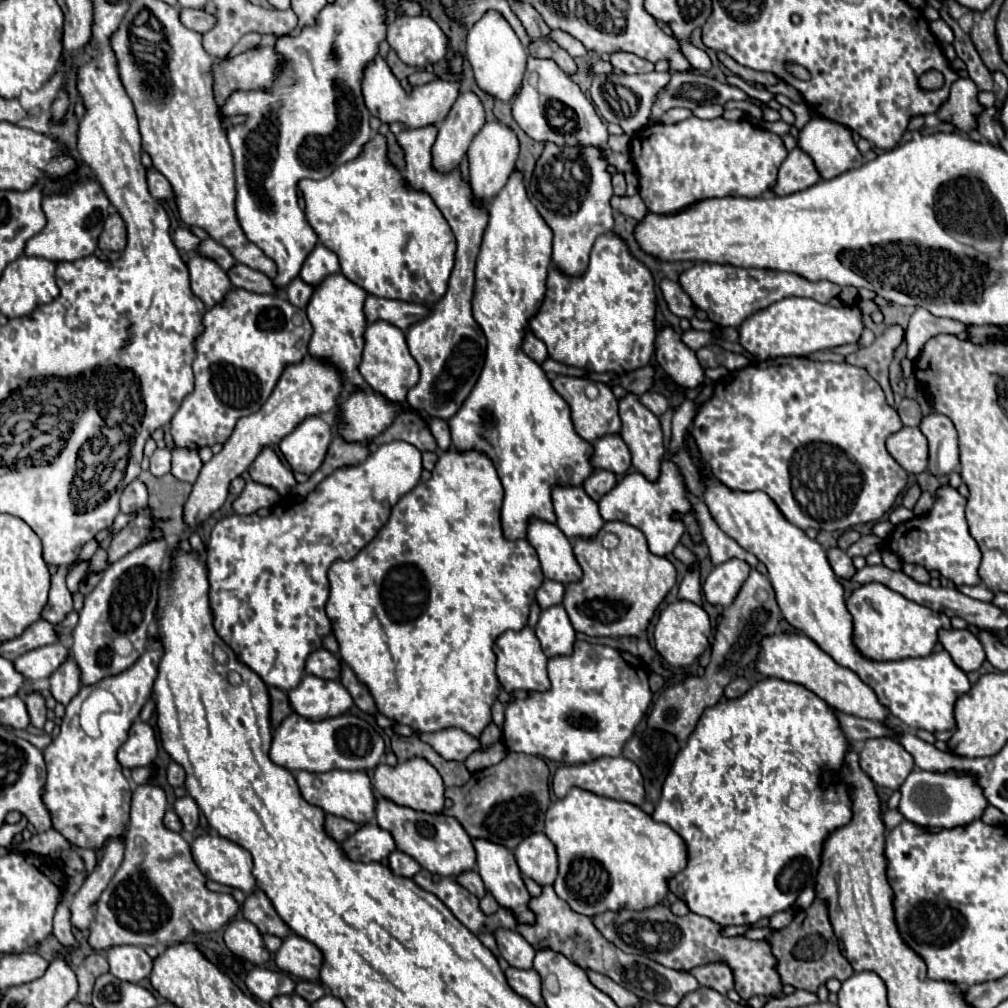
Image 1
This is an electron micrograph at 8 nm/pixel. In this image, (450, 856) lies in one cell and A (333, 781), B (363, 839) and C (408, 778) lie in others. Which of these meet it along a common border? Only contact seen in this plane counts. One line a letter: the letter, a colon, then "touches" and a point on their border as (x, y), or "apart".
A: touches (375, 807)
B: touches (388, 831)
C: touches (408, 806)

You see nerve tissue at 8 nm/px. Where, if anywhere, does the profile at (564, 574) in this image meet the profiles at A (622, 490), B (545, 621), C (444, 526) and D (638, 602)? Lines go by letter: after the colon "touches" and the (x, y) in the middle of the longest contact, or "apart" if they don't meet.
A: apart
B: apart
C: touches (537, 556)
D: touches (576, 561)

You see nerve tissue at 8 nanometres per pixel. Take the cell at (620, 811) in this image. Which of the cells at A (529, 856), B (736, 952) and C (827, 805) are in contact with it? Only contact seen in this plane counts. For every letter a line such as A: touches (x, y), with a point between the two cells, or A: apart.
A: touches (556, 855)
B: touches (626, 909)
C: touches (684, 845)

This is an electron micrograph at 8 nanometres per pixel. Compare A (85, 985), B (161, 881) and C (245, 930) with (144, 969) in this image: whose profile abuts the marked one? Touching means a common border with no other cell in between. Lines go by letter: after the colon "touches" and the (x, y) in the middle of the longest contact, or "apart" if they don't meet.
A: touches (107, 964)
B: touches (126, 944)
C: apart

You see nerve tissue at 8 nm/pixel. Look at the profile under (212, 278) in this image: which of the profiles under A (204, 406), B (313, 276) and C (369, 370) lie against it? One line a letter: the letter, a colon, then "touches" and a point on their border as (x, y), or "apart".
A: touches (222, 299)
B: apart
C: apart

